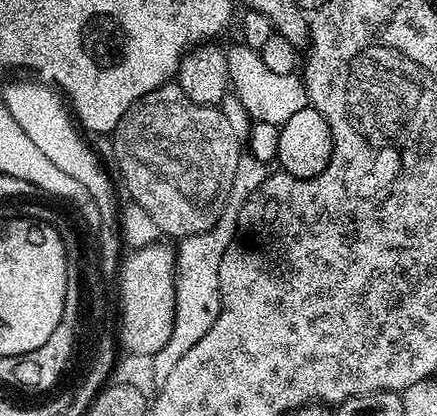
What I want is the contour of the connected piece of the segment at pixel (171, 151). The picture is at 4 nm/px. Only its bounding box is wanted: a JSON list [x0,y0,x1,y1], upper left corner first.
[111,81,238,237]

